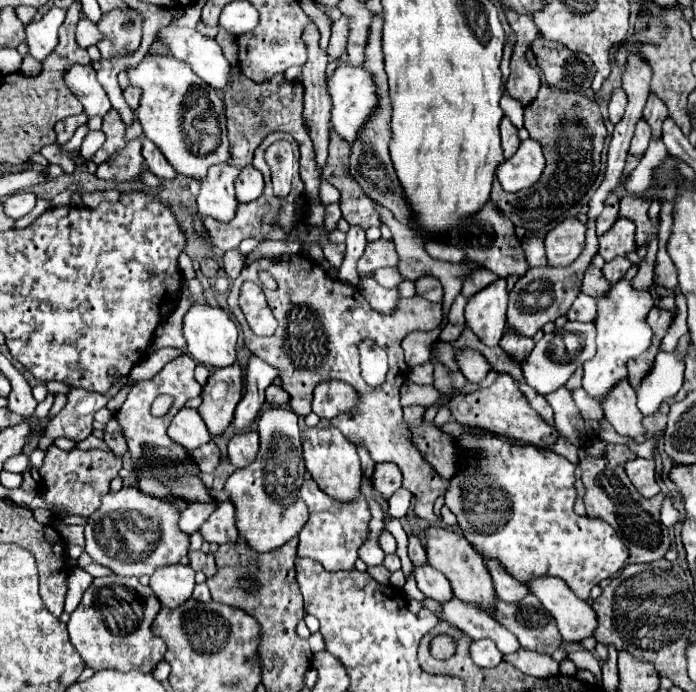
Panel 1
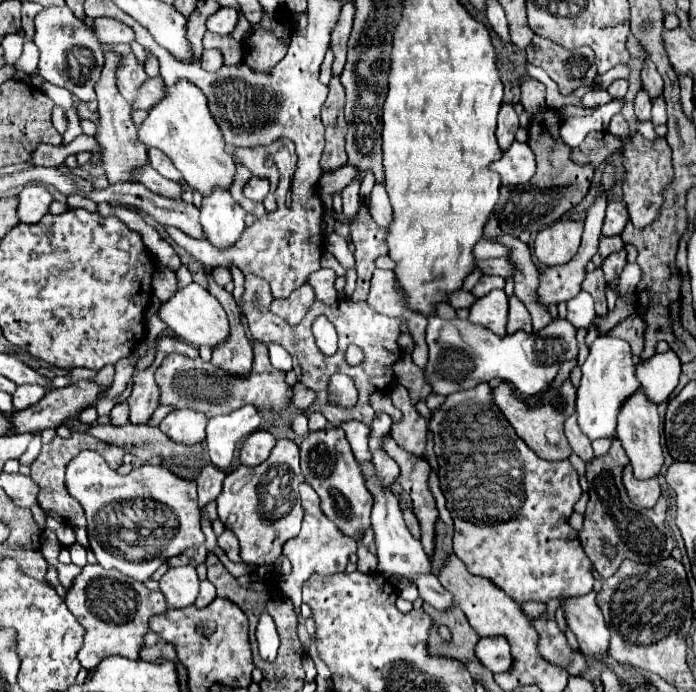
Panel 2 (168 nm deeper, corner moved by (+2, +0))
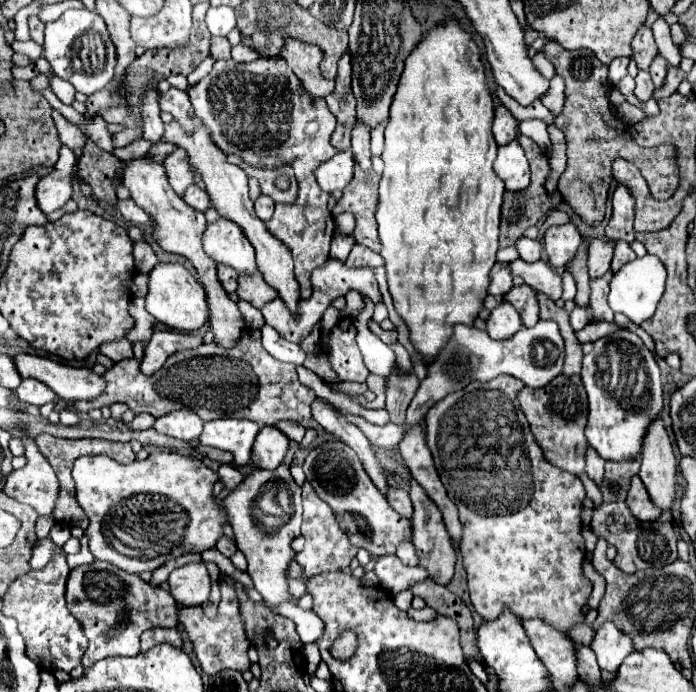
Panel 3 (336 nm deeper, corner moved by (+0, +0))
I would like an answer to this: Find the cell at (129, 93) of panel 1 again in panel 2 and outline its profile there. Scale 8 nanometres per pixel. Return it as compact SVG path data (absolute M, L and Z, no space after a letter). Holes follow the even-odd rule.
M160 76L148 78L146 82L140 84L138 94L136 94L134 102L132 102L132 108L134 110L148 110L148 108L152 108L152 104L156 104L162 98L162 92L164 92L162 78Z

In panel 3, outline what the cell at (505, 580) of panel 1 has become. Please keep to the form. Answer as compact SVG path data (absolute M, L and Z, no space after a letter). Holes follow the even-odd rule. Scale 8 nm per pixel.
M578 624L578 626L574 626L574 628L568 632L568 636L570 636L578 646L588 646L588 644L592 642L592 638L594 638L594 628L590 628L590 626L586 626L586 624Z

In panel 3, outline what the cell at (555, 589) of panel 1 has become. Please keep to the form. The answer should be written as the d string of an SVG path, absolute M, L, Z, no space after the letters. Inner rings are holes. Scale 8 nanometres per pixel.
M606 622L596 630L594 642L590 648L596 652L598 664L602 670L616 672L626 656L634 652L634 642L622 630L618 630L612 622Z

